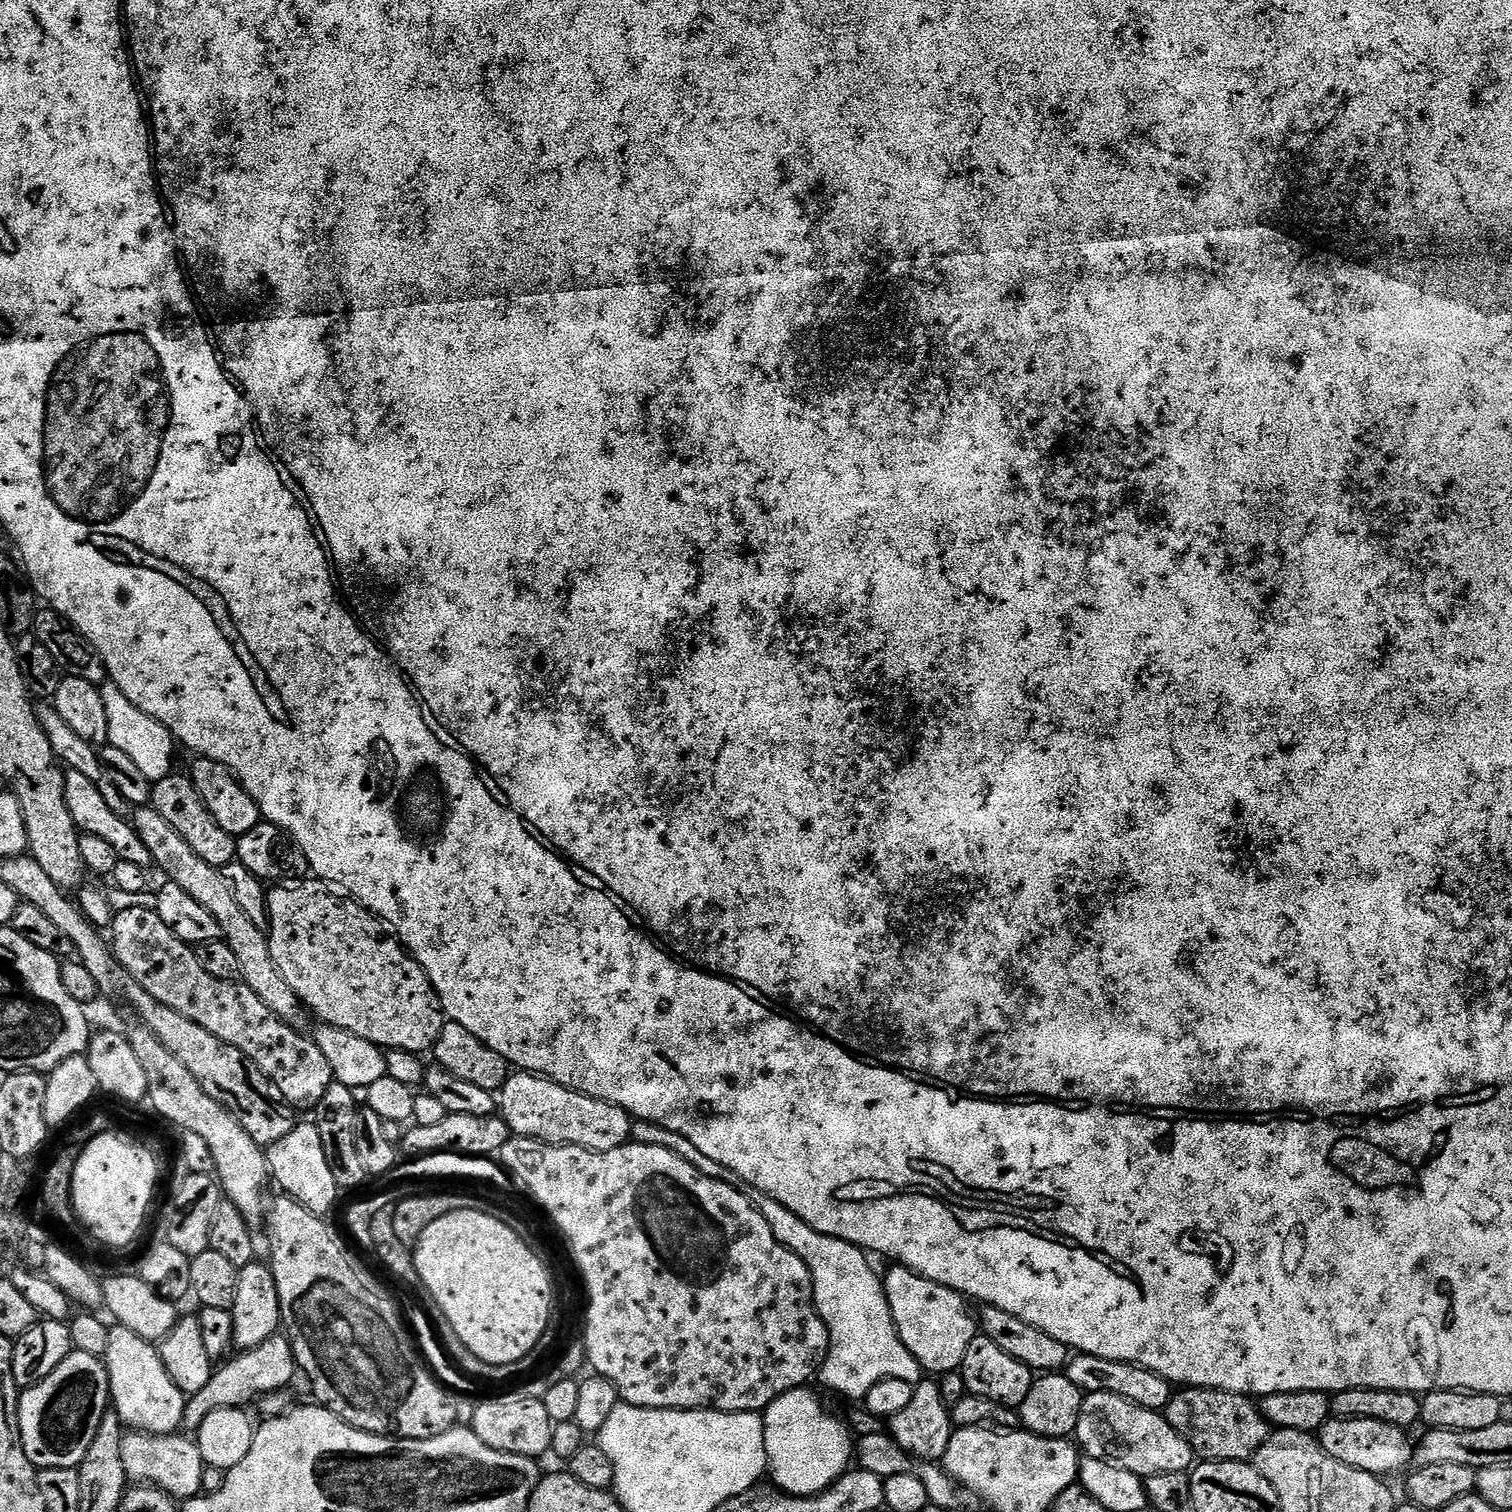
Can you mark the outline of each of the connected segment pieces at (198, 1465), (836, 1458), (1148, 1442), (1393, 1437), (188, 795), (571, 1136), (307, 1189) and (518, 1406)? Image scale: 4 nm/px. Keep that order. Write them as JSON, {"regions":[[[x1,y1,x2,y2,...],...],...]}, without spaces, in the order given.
{"regions":[[[132,1430,120,1441,122,1442,122,1462,133,1481,147,1482,149,1485,161,1488,165,1494,180,1502,201,1495,206,1465,200,1448,191,1435,155,1436,149,1432]],[[805,1386,790,1390,786,1394,774,1398,774,1402,770,1402,770,1406,764,1409,762,1413,764,1417,764,1433,766,1434,766,1458,768,1459,767,1475,770,1477,771,1483,775,1484,776,1487,782,1489,784,1492,794,1494,795,1496,813,1496,822,1490,826,1490,831,1484,833,1484,833,1482,840,1479,845,1472,849,1471,850,1465,854,1460,854,1433,852,1429,843,1419,840,1421,839,1418,836,1417,835,1414,832,1413,810,1389,811,1387]],[[1113,1392,1085,1395,1074,1440,1087,1455,1109,1460,1142,1478,1150,1474,1188,1472,1194,1464,1192,1447,1176,1433,1163,1414,1146,1410]],[[1341,1416,1329,1418,1318,1433,1322,1450,1326,1450,1330,1458,1338,1458,1338,1462,1346,1462,1346,1466,1381,1478,1388,1478,1391,1472,1403,1473,1413,1463,1414,1444,1413,1441,1408,1441,1408,1436,1409,1433,1405,1429,1390,1426,1386,1422,1370,1418,1347,1420]],[[173,774,155,781,150,807,158,810,158,814,162,814,162,818,166,818,166,822,170,822,170,826,174,826,182,838,186,838,190,850,195,850,209,866,222,869,236,860,237,837,226,834,226,830,214,822,214,814,206,810,206,802,202,802,191,775]],[[523,1070,513,1071,507,1082,500,1087,498,1112,508,1124,508,1130,512,1136,544,1140,548,1144,573,1144,595,1152,614,1150,618,1146,629,1143,634,1123,632,1113,627,1112,622,1106,588,1096,585,1092,575,1092,573,1088,562,1086,558,1082,549,1080,546,1076]],[[297,1123,290,1134,267,1149,268,1170,274,1184,285,1196,299,1202,307,1212,315,1216,327,1217,328,1211,336,1204,338,1189,334,1182,334,1174,330,1174,330,1162,326,1162,326,1150,322,1150,322,1134,318,1134,315,1123]],[[500,1396,497,1400,488,1400,480,1404,472,1412,470,1427,472,1431,486,1442,486,1446,494,1446,494,1450,502,1450,506,1454,522,1454,533,1458,548,1456,552,1450,552,1419,547,1412,543,1399,532,1396]]]}

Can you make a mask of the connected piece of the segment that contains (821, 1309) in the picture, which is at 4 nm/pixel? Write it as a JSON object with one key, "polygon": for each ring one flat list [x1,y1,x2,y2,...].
{"polygon":[[736,1180,735,1186,738,1194,742,1194,746,1202,750,1202,750,1206,757,1208,762,1218,766,1218,770,1230,774,1230,774,1238,778,1238,782,1246,798,1254,798,1258,802,1258,802,1262,806,1262,806,1266,812,1271,814,1302,822,1322,826,1322,828,1331,828,1353,820,1367,818,1380,821,1380,830,1391,837,1392,838,1395,845,1396,848,1400,856,1400,856,1402,864,1401,866,1394,870,1394,871,1388,878,1386,878,1382,886,1378,902,1378,902,1382,910,1382,913,1386,919,1384,922,1379,920,1364,914,1358,914,1354,906,1350,902,1338,898,1338,898,1330,890,1314,890,1302,884,1293,881,1273,879,1271,876,1273,872,1269,872,1264,868,1261,871,1259,866,1255,864,1249,814,1230,806,1222,802,1222,802,1218,786,1210,782,1202,774,1202,770,1194,762,1194,758,1186,750,1186,750,1182]]}

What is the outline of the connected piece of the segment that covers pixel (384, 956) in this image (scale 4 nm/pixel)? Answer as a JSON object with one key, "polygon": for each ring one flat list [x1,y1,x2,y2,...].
{"polygon":[[285,878,273,883,266,892,268,897,268,926,266,929,268,945,270,946,270,954,282,974,282,978,286,978,286,986,290,986,290,990,294,990,294,994,298,994,301,1005,313,1017,316,1015,317,1021,332,1024,335,1028,346,1030,358,1038,366,1038,366,1042,374,1042,379,1048,385,1050,397,1048,398,1050,406,1050,417,1054,424,1054,427,1048,429,1051,435,1045,438,1034,446,1022,446,1017,444,1009,440,1007,440,998,437,996,436,991,433,990,430,978,422,970,420,963,409,954,408,949,396,939,395,935,386,931,385,925,377,920,367,908,357,904,355,900,347,895,337,894,325,881,319,878,296,879,300,878]]}

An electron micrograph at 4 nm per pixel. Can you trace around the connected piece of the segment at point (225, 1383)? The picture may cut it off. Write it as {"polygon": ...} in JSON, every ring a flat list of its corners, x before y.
{"polygon":[[284,1334,272,1336,258,1347,249,1350,249,1352,240,1352,236,1354,236,1357,234,1356,227,1362,221,1363,213,1371,210,1382,206,1382,206,1390,198,1390,198,1394,187,1397,184,1406,183,1427,189,1433,199,1432,204,1419,208,1415,214,1414,214,1410,244,1408,248,1406,251,1400,252,1403,259,1401,261,1396,266,1396,269,1392,285,1391,289,1387,287,1384,295,1376,298,1376,292,1343]]}

